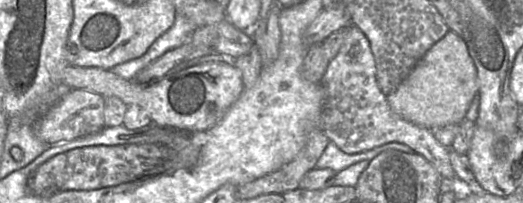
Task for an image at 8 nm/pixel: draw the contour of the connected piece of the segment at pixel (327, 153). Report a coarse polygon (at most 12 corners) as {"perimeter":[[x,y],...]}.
{"perimeter":[[330,141],[315,168],[336,173],[386,150],[413,151],[399,142],[389,142],[356,154],[343,152]]}

